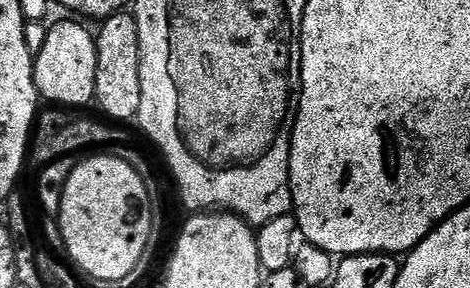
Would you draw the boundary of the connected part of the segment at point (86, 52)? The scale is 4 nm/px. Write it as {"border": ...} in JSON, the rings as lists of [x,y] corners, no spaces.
{"border":[[[70,19],[74,21],[58,21],[55,25],[51,24],[46,30],[46,38],[44,39],[44,47],[40,47],[40,51],[37,53],[34,59],[34,82],[38,88],[39,98],[43,102],[55,101],[58,105],[86,105],[91,104],[94,101],[94,92],[96,91],[96,37],[93,32],[90,33],[81,25],[83,22],[78,19]]]}

